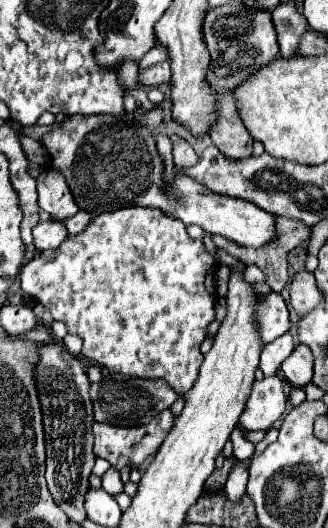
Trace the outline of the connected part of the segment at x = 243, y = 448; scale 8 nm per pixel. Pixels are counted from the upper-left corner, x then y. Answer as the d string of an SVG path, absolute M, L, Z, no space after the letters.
M238 427L232 431L230 440L233 444L233 455L237 459L245 460L252 457L255 445L244 438L244 433Z

